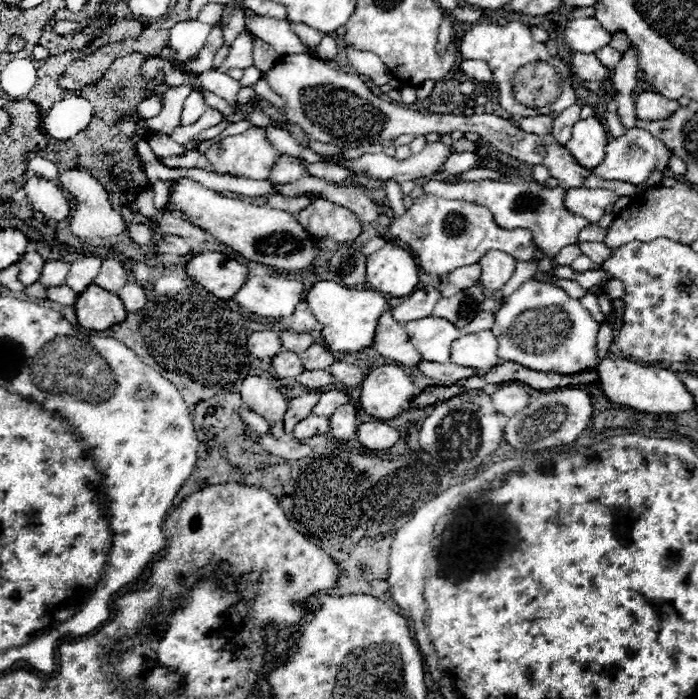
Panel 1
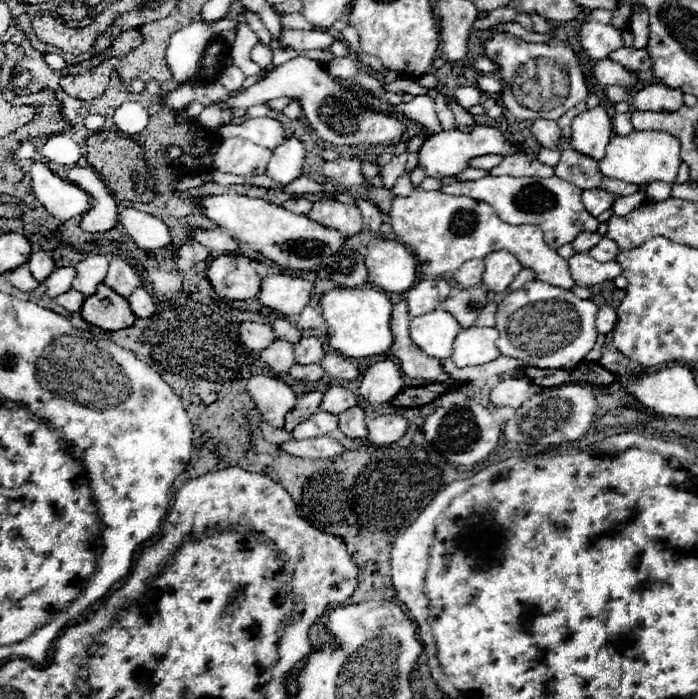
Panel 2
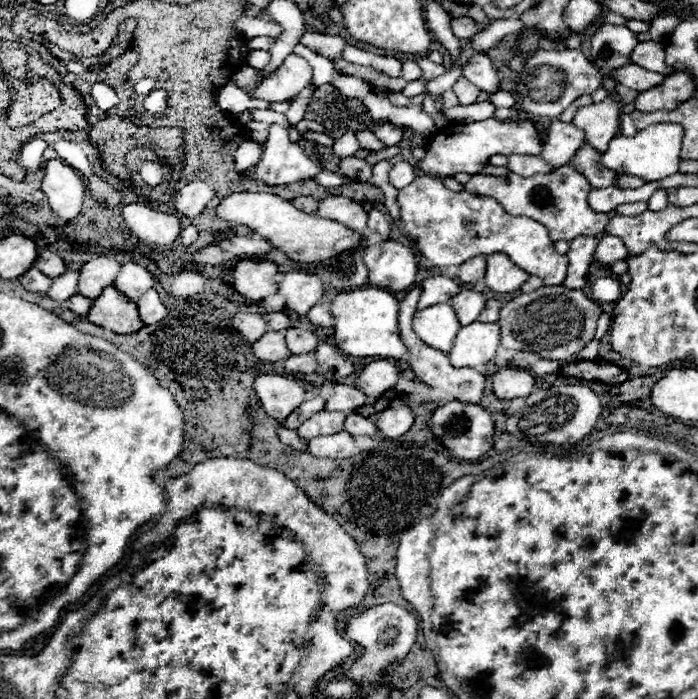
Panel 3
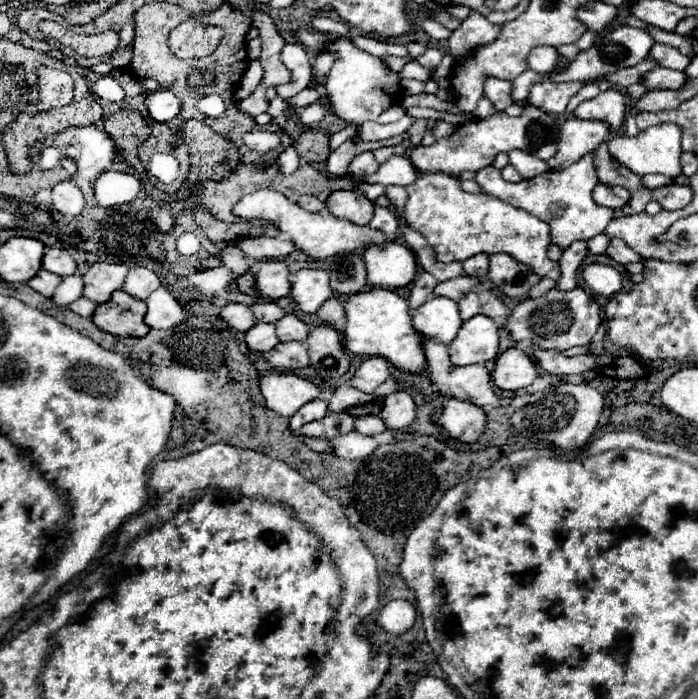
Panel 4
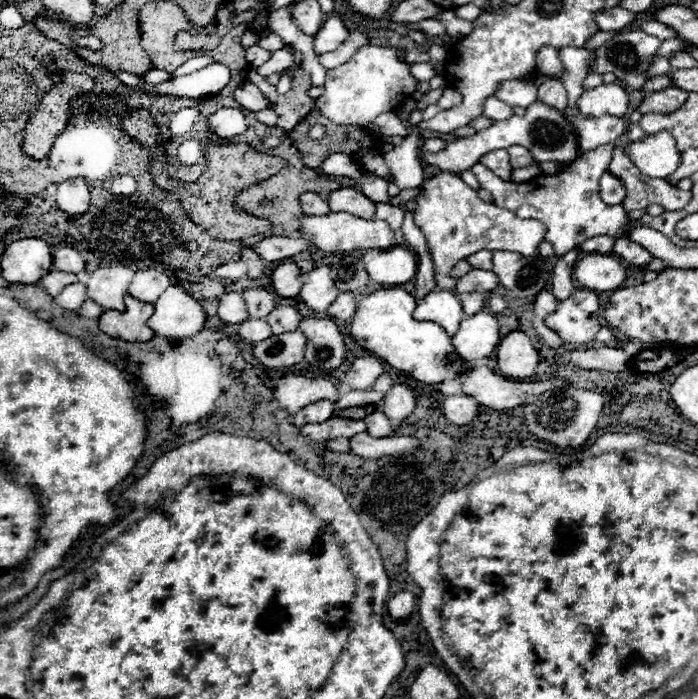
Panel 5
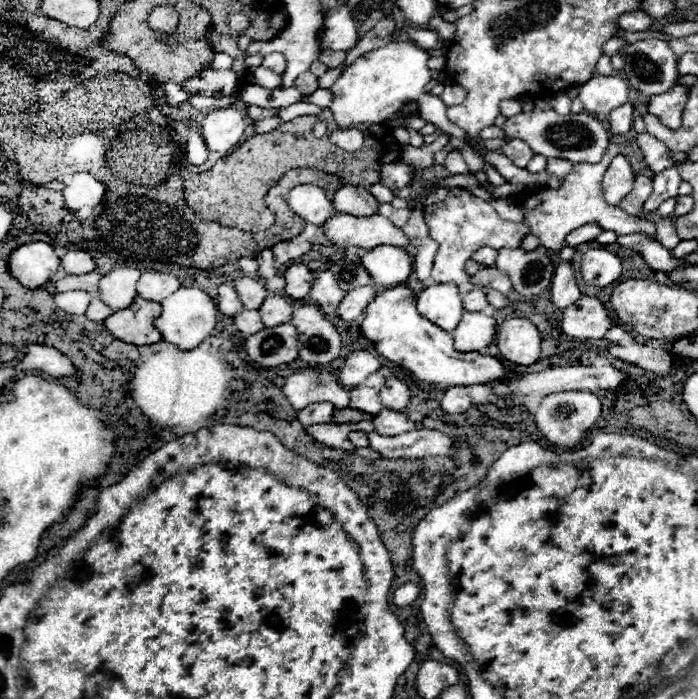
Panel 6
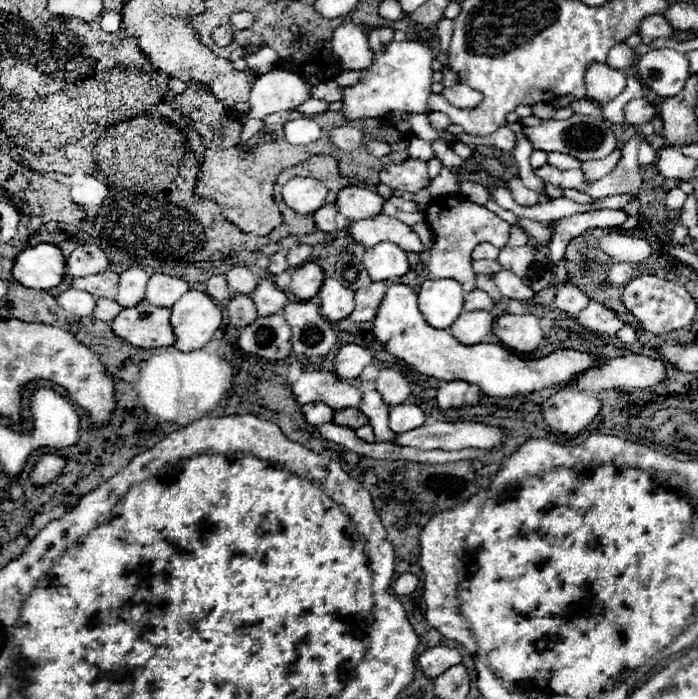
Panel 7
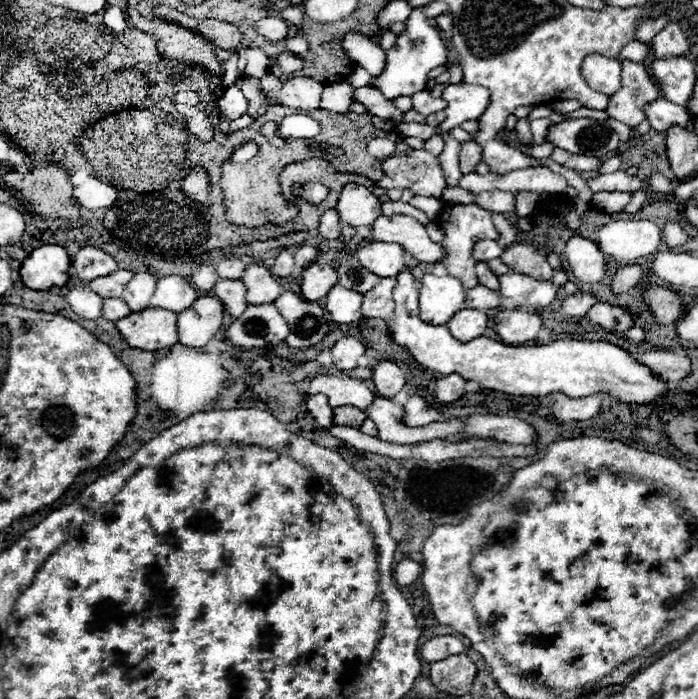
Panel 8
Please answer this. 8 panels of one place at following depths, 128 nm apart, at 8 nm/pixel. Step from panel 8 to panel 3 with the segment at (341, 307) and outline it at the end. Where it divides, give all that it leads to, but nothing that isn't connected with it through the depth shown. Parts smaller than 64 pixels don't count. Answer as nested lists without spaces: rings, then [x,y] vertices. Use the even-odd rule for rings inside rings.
[[[286,272],[278,276],[278,292],[286,300],[286,308],[298,314],[308,314],[324,296],[324,284],[316,274]]]

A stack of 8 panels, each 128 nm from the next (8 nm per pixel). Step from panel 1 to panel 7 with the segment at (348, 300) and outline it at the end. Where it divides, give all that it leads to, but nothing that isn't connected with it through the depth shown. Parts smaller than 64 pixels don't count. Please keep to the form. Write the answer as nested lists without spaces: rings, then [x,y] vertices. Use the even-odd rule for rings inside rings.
[[[400,282],[390,284],[386,290],[386,296],[374,318],[374,336],[392,356],[406,360],[422,374],[440,380],[466,380],[468,384],[476,384],[484,394],[500,398],[540,392],[546,388],[562,390],[570,380],[576,380],[582,372],[602,360],[594,354],[578,352],[572,348],[560,348],[542,358],[520,358],[498,344],[480,342],[474,346],[464,346],[448,330],[432,328],[426,324],[418,310],[416,290]]]

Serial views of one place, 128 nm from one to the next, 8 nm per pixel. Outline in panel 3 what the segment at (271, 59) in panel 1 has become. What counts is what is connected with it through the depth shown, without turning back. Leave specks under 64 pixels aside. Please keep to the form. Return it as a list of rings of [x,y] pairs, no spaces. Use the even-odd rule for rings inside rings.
[[[254,50],[248,56],[248,66],[254,66],[254,68],[266,66],[268,62],[270,62],[270,52],[268,50]]]

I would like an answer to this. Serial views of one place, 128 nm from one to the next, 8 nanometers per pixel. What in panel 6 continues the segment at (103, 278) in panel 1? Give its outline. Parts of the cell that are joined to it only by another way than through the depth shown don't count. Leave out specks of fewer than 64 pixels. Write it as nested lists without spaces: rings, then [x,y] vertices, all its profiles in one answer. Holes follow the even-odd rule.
[[[144,272],[138,282],[138,296],[144,300],[162,302],[166,296],[174,294],[180,288],[180,280],[174,274],[162,272]]]

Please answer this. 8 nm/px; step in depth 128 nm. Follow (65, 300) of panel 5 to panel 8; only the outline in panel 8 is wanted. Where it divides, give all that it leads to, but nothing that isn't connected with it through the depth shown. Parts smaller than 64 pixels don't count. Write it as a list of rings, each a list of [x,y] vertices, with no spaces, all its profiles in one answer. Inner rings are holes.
[[[74,288],[70,290],[66,296],[66,302],[68,306],[72,308],[72,312],[76,312],[78,316],[86,318],[86,320],[96,320],[102,316],[102,296],[98,296],[96,292],[92,290],[82,290],[82,288]]]

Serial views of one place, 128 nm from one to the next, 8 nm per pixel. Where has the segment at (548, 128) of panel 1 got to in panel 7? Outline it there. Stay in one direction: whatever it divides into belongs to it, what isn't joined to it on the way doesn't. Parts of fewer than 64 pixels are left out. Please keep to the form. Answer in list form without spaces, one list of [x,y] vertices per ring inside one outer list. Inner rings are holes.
[[[636,98],[626,104],[626,122],[628,124],[642,124],[642,122],[652,122],[656,116],[660,116],[658,108],[648,102],[646,98]]]

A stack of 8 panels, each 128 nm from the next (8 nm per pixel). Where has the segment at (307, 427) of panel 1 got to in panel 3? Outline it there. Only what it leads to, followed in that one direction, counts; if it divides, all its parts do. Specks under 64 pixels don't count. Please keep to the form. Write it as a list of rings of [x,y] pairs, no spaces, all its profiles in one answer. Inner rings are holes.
[[[318,412],[314,414],[310,420],[306,420],[296,432],[298,436],[312,440],[314,436],[326,436],[326,434],[336,434],[344,430],[344,420],[346,414],[344,412]]]

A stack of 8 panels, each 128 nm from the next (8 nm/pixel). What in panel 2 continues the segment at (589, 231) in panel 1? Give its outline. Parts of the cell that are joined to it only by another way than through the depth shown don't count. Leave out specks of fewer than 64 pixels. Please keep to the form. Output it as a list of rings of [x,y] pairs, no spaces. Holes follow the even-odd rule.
[[[582,232],[578,234],[578,238],[572,242],[574,252],[588,252],[590,248],[594,248],[598,242],[602,240],[602,236],[598,232]]]

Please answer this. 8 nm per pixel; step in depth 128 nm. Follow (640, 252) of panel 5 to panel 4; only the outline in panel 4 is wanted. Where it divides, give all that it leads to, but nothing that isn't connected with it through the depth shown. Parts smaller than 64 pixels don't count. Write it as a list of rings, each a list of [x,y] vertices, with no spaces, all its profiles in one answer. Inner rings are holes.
[[[612,238],[610,240],[610,246],[606,250],[606,256],[610,256],[614,262],[620,262],[620,264],[632,264],[632,262],[640,262],[642,260],[630,246],[626,246],[618,238]]]

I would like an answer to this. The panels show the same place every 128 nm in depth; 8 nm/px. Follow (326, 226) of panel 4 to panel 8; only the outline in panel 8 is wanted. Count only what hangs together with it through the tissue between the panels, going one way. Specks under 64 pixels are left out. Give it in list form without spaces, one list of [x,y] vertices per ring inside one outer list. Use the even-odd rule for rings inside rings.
[[[380,216],[372,224],[374,240],[396,242],[416,260],[426,264],[440,264],[446,258],[446,250],[440,242],[432,242],[424,224],[412,216]]]

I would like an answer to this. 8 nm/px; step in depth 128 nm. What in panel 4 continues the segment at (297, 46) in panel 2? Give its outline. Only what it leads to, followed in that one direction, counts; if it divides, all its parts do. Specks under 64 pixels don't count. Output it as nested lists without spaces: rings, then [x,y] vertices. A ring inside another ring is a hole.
[[[338,38],[328,48],[330,52],[338,52],[338,60],[328,72],[326,98],[324,102],[334,110],[334,114],[350,124],[360,126],[366,120],[376,120],[386,108],[398,104],[404,98],[404,90],[400,88],[400,72],[392,72],[382,58],[372,56],[360,48],[356,48],[348,38]]]

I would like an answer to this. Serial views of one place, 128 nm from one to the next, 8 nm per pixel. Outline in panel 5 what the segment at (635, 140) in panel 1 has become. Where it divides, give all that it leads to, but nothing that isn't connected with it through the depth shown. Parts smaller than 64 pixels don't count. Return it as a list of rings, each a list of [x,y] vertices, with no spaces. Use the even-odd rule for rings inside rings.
[[[666,131],[648,135],[642,142],[632,142],[624,152],[638,166],[638,170],[650,178],[664,178],[678,168],[676,142]],[[666,158],[672,160],[668,162]]]

